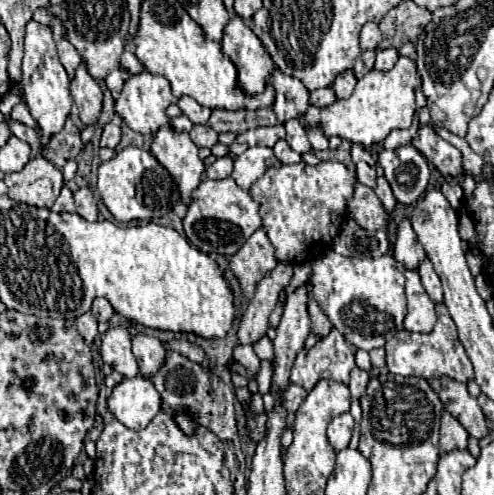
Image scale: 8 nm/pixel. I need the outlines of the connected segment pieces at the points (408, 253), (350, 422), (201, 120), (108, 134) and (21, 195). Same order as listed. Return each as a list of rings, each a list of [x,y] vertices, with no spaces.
[[[402,218],[398,224],[398,234],[396,234],[396,244],[394,244],[394,258],[402,262],[406,268],[418,268],[418,264],[424,260],[426,252],[420,246],[412,224],[408,218]]]
[[[350,412],[336,416],[328,426],[328,440],[332,448],[336,452],[344,450],[352,438],[352,432],[354,432],[354,418],[350,416]]]
[[[182,96],[182,98],[178,100],[178,106],[180,106],[180,110],[182,110],[194,124],[206,124],[208,118],[210,118],[210,114],[212,114],[210,108],[200,106],[200,104],[198,104],[196,100],[192,100],[190,96]]]
[[[108,122],[104,126],[104,132],[102,132],[102,138],[100,138],[100,146],[106,146],[106,148],[116,148],[116,144],[120,142],[120,126],[116,126],[114,122]]]
[[[34,156],[24,166],[24,170],[6,174],[4,182],[10,188],[8,196],[12,200],[36,208],[50,208],[64,184],[60,170],[52,166],[44,156]]]

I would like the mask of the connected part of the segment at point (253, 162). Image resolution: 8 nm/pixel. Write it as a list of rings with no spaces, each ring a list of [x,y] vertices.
[[[252,146],[244,154],[236,156],[234,160],[234,172],[232,178],[242,190],[248,190],[262,174],[266,168],[276,166],[278,160],[268,146]]]

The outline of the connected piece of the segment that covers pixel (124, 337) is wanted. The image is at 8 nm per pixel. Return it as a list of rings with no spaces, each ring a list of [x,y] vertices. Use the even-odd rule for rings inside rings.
[[[116,326],[104,334],[102,350],[100,350],[102,360],[126,378],[134,378],[138,374],[138,362],[132,354],[130,340],[132,340],[130,332],[122,326]]]

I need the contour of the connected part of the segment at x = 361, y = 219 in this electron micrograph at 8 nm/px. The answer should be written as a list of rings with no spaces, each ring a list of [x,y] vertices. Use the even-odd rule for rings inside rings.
[[[358,182],[354,188],[354,196],[348,200],[348,216],[354,218],[360,228],[366,228],[366,230],[386,228],[390,220],[390,214],[384,212],[374,190]]]

